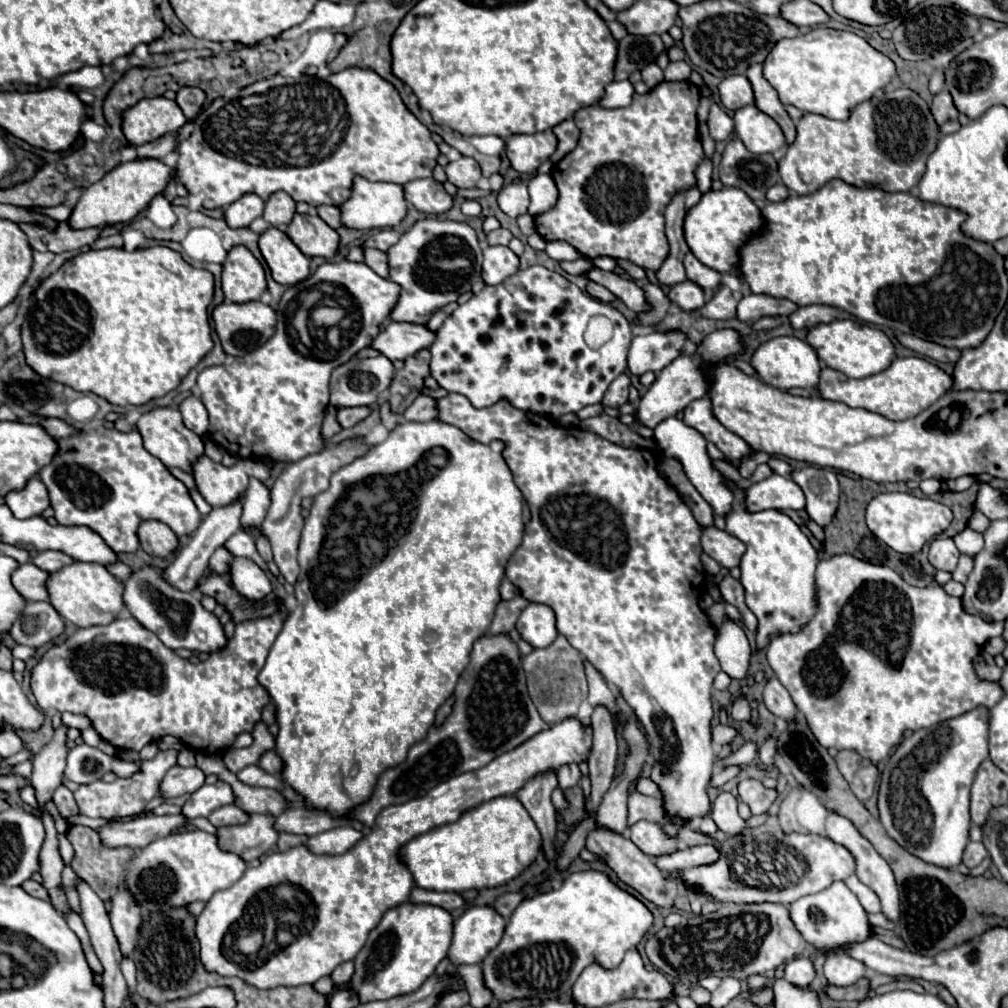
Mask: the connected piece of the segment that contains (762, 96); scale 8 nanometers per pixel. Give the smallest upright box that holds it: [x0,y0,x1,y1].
[746,64,796,144]

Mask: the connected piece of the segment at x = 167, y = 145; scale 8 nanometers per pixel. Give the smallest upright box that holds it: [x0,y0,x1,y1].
[136,136,176,160]

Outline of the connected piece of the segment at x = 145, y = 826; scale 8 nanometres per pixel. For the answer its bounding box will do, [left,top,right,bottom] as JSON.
[98,816,184,848]

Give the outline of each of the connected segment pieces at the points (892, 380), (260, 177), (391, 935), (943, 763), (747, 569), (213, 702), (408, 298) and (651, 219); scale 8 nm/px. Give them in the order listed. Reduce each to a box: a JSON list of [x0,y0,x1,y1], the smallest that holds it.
[[818,358,952,420],[176,68,440,208],[348,904,452,1004],[878,706,988,870],[726,484,818,648],[30,606,286,754],[388,218,482,324],[534,82,704,272]]

